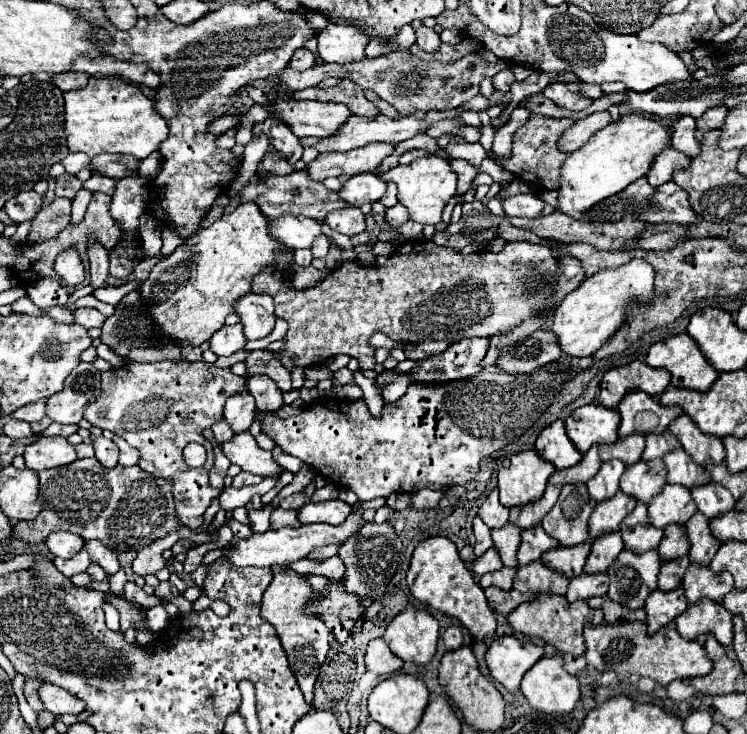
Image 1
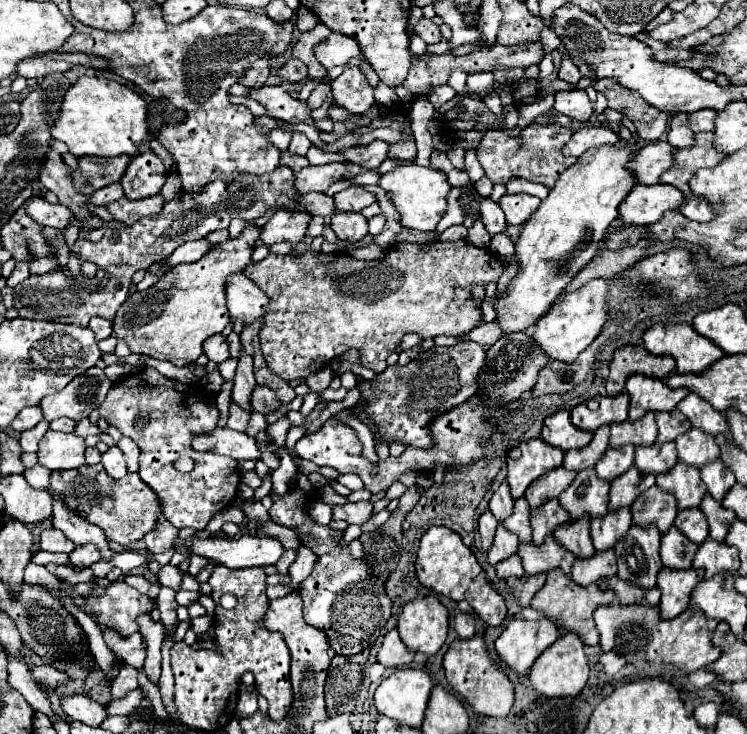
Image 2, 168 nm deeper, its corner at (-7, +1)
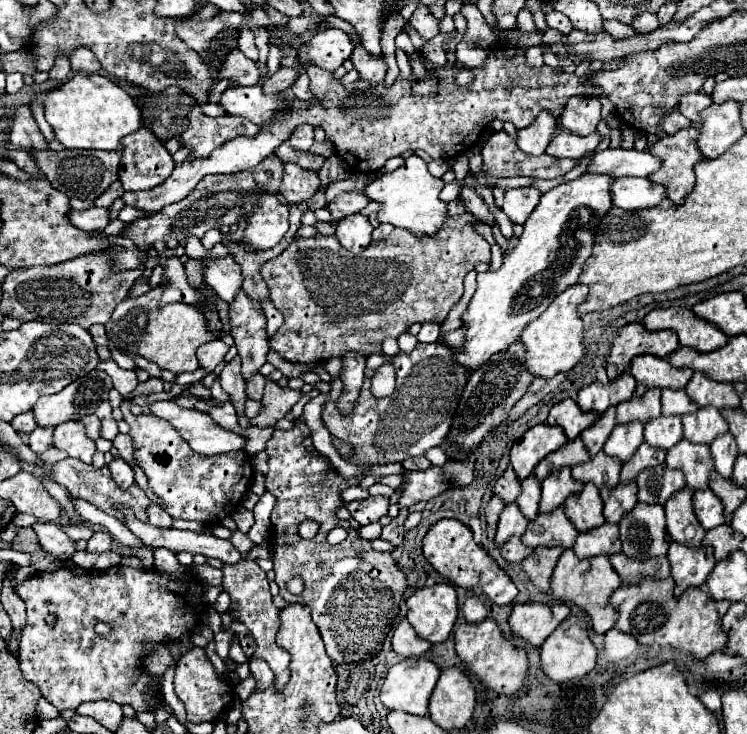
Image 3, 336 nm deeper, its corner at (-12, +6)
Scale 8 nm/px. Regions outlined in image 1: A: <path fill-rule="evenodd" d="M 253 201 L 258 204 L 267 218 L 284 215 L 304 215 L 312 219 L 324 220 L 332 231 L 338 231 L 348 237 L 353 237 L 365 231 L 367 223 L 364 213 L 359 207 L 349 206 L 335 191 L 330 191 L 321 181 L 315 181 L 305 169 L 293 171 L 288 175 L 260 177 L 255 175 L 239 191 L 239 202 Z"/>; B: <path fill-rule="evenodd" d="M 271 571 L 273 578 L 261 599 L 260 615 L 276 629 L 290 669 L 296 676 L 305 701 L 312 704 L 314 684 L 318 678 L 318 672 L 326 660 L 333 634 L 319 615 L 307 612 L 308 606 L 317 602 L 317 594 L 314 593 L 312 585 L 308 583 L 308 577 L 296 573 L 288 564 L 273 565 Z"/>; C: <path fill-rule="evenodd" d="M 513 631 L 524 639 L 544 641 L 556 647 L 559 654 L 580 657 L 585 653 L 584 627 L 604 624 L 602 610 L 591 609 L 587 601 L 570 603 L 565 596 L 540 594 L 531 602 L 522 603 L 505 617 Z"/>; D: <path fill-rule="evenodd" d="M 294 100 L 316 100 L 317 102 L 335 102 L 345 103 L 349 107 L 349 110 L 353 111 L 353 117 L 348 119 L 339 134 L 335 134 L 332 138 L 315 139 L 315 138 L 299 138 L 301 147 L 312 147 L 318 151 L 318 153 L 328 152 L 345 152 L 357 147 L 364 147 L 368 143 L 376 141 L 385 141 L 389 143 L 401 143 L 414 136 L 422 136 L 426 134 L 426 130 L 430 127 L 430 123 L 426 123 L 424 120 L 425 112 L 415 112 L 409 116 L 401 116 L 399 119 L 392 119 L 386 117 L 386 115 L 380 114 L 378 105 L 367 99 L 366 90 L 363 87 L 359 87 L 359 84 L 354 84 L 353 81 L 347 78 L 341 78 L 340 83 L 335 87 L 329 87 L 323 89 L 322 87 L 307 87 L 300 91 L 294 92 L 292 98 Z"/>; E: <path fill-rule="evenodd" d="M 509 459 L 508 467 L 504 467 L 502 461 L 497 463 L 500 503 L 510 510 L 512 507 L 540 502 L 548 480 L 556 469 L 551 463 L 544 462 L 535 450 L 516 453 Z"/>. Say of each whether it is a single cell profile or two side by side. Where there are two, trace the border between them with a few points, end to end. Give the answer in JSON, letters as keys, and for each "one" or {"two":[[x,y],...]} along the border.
{"A":{"two":[[349,206],[335,208],[324,219]]},"B":"one","C":"one","D":{"two":[[353,115],[356,114],[367,118],[380,115]]},"E":"one"}

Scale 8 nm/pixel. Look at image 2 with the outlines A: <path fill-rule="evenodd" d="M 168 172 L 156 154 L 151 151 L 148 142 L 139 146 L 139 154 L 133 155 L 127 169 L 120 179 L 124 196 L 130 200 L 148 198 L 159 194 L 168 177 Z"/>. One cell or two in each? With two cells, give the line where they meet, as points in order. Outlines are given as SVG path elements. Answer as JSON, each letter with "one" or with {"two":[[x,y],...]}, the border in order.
{"A":"one"}

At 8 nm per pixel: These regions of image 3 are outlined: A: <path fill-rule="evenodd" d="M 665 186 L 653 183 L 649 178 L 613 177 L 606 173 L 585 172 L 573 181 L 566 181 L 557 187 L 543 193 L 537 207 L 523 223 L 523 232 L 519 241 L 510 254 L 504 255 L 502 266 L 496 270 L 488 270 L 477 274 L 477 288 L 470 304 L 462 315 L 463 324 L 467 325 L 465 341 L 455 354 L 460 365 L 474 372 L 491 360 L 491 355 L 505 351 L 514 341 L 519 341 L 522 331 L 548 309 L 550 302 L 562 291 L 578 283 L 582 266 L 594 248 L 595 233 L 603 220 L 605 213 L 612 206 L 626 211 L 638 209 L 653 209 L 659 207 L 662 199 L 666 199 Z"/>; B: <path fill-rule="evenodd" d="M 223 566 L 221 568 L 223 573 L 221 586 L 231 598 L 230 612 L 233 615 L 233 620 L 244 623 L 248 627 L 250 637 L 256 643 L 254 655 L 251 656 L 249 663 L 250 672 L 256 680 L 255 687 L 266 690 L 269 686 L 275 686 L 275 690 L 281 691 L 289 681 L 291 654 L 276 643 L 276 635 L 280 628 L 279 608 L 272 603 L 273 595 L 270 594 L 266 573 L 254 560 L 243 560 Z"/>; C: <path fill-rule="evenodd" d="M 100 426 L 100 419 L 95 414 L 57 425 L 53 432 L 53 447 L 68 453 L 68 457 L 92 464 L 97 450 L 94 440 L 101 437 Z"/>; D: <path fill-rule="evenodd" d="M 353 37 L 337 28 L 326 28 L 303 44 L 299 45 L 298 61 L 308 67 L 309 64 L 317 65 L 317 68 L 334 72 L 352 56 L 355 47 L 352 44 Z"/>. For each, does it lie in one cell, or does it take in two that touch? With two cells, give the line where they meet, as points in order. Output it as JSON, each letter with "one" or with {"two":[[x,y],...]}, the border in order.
{"A":{"two":[[616,177],[608,188],[613,205]]},"B":{"two":[[252,658],[261,658],[268,665],[273,674],[273,685]]},"C":{"two":[[79,419],[83,424],[85,434],[93,440]]},"D":"one"}

